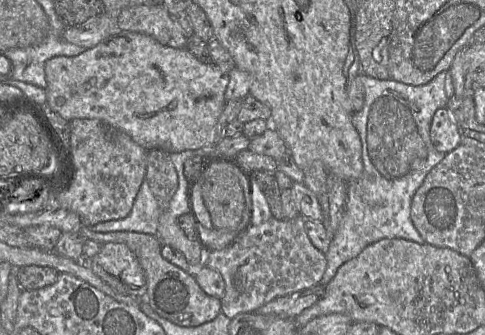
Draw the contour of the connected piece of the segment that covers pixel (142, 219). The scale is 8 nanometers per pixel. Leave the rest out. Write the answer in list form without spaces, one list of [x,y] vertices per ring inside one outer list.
[[[145,178],[127,217],[86,227],[99,233],[127,231],[155,235],[158,229],[159,217],[160,211],[157,201]]]

